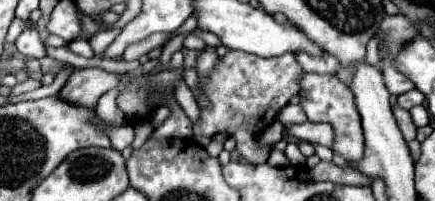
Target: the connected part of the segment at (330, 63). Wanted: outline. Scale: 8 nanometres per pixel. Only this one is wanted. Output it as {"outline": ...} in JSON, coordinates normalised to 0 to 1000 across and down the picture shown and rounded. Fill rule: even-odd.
{"outline":[[[680,264],[680,294],[690,333],[713,363],[772,363],[777,353],[777,303],[759,264],[745,264],[740,284],[713,284],[713,264]]]}

